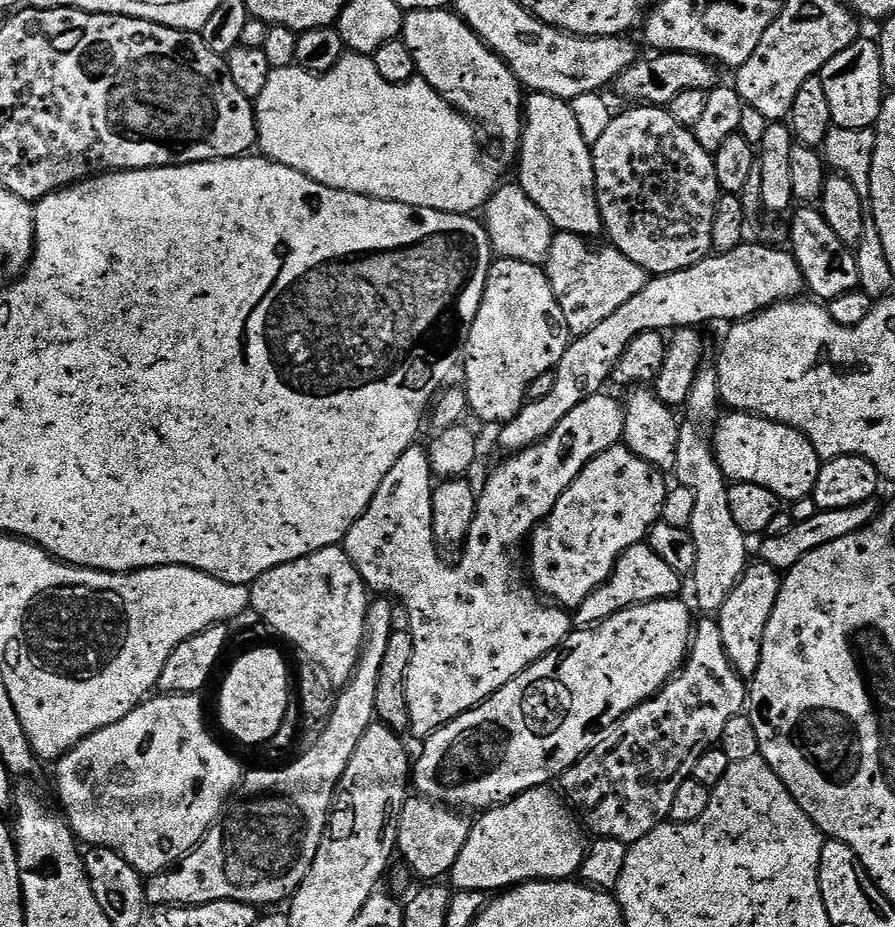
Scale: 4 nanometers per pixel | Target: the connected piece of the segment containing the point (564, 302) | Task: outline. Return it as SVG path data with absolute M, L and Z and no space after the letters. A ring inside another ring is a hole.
M557 231L552 237L552 244L542 264L542 271L552 287L559 315L564 315L565 322L576 334L589 332L594 326L598 326L598 322L608 318L614 310L618 310L618 306L624 306L650 279L649 273L645 272L642 266L630 262L630 258L622 255L617 248L605 246L601 252L595 252L594 249L588 248L588 242L585 237L576 236L572 232Z

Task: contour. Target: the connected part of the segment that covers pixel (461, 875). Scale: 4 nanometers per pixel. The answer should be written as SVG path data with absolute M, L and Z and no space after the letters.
M544 785L542 787L531 788L530 790L515 796L514 799L508 800L504 804L498 804L493 808L483 811L479 816L481 817L475 824L473 822L469 827L467 840L463 844L462 850L459 851L458 858L455 859L455 862L448 873L448 881L450 880L451 882L449 882L449 885L455 891L476 891L488 894L491 892L500 892L510 887L515 887L518 884L527 883L530 880L564 880L571 879L579 873L581 862L584 860L584 855L587 852L586 839L584 840L585 833L579 819L573 814L569 805L553 787Z

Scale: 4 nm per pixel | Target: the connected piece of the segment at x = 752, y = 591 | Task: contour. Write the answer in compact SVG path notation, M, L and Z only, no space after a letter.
M753 563L744 569L744 575L734 586L730 598L726 598L719 610L718 623L722 634L722 646L733 668L745 678L750 678L756 672L760 661L760 640L764 636L764 627L768 615L772 612L772 601L776 599L781 579L781 573L769 564Z

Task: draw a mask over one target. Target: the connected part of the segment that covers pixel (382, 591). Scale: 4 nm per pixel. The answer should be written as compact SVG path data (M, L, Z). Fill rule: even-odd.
M597 394L586 398L578 406L574 406L574 410L570 410L570 414L566 414L562 418L562 422L558 422L558 426L554 426L554 430L544 440L538 440L535 444L531 444L528 448L521 448L509 458L505 464L500 464L488 476L488 481L484 484L484 489L479 489L478 499L476 500L475 516L472 520L470 535L463 543L463 551L458 556L458 562L451 568L448 563L442 559L440 549L437 548L436 540L432 535L432 491L434 487L434 475L429 464L429 459L423 447L411 446L402 455L397 457L392 463L391 470L382 478L376 493L374 494L368 507L364 512L348 527L348 532L342 541L344 552L350 558L350 562L358 570L358 574L363 578L364 583L368 585L373 593L379 594L384 598L391 598L393 601L400 600L400 604L404 607L404 612L408 615L408 625L406 631L412 637L412 657L410 658L410 666L408 673L404 679L404 694L406 706L408 707L408 718L410 721L411 735L420 736L419 738L427 738L433 732L439 730L443 724L449 724L454 718L458 718L464 712L468 712L472 708L476 708L486 698L493 696L498 690L502 690L502 686L506 686L506 682L510 682L518 674L522 674L522 670L526 670L535 660L542 659L548 652L553 652L560 643L568 637L574 630L574 620L567 611L561 610L556 606L548 606L552 608L543 608L536 601L537 593L531 587L520 588L520 584L516 581L516 564L512 561L512 551L519 546L520 543L527 541L531 537L535 527L548 517L554 510L554 506L558 502L558 498L562 498L564 491L571 486L574 478L578 478L581 470L592 461L598 454L605 452L607 448L619 445L621 443L625 421L622 419L622 408L615 404L610 397L605 394Z

